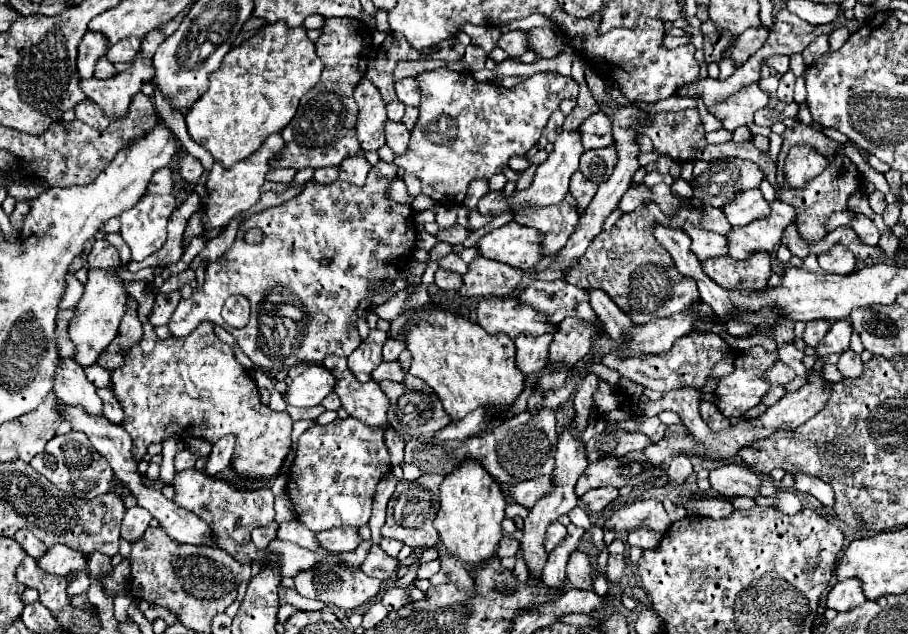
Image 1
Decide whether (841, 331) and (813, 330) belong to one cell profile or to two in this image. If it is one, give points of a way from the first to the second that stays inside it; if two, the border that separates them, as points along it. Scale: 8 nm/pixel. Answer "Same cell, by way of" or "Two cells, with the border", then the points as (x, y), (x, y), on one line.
Two cells, with the border (816, 350), (818, 344), (821, 343), (821, 341), (825, 338), (825, 335), (827, 335), (827, 333), (831, 330), (832, 322)

